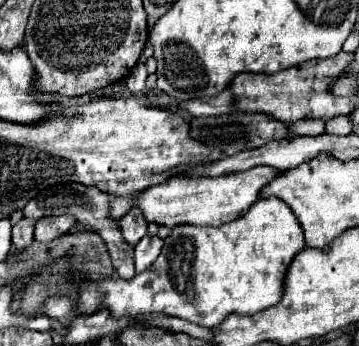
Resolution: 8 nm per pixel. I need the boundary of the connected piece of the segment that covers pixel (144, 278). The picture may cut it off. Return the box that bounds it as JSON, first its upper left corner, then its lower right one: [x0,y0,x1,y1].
[40,197,306,327]

